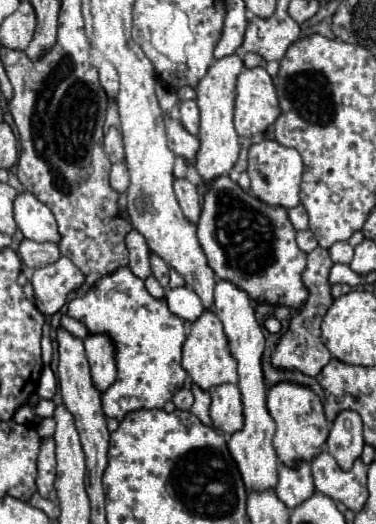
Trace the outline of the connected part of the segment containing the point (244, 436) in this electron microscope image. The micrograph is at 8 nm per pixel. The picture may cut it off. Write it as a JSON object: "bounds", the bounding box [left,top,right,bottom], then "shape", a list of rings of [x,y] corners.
{"bounds":[214,280,278,492],"shape":[[[218,280],[214,288],[214,312],[224,324],[224,334],[228,336],[232,356],[238,362],[238,388],[242,392],[244,404],[244,428],[232,434],[228,442],[228,450],[238,464],[238,470],[244,478],[244,486],[250,492],[262,492],[262,488],[274,488],[278,484],[278,456],[272,446],[272,438],[276,432],[276,424],[266,410],[266,386],[262,378],[262,350],[264,350],[264,334],[260,324],[256,322],[254,308],[250,296],[228,280]]]}

